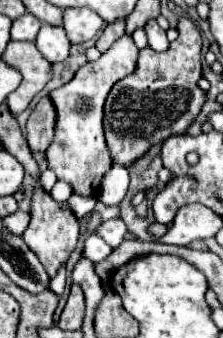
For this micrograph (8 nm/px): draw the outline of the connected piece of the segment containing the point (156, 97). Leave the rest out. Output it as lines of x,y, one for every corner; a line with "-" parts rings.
183,17
179,37
169,49
165,53
157,53
151,47
141,49
137,69
117,81
107,97
103,127
113,161
129,167
135,159
147,153
151,145
171,135
185,133
205,103
205,93
197,85
201,77
201,33
187,17

